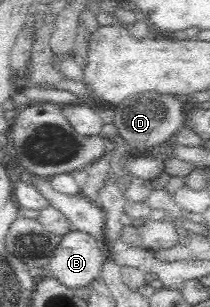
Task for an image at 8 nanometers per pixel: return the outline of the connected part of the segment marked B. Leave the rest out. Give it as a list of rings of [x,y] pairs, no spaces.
[[[75,230],[62,237],[46,273],[71,290],[81,289],[100,275],[105,260],[101,244],[88,233]]]

